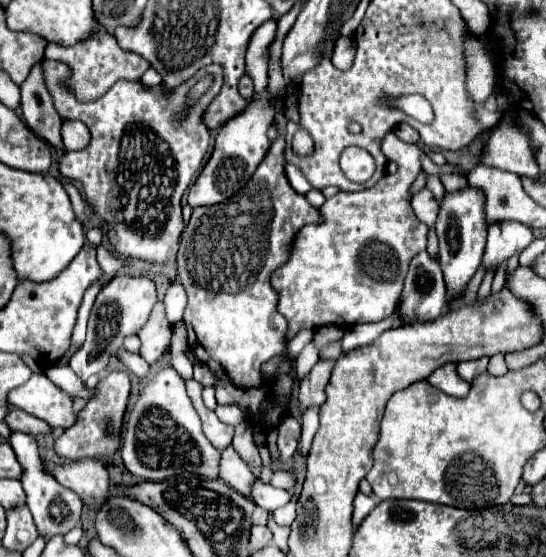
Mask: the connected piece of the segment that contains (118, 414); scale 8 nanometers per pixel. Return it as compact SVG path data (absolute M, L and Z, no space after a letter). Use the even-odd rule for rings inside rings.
M113 371L97 385L97 389L99 389L97 397L91 399L79 413L79 421L73 427L65 429L59 439L55 439L53 449L55 449L57 457L67 459L67 461L79 461L85 457L103 459L117 451L119 441L121 441L123 415L125 415L125 407L127 407L127 399L129 399L129 389L131 389L129 375L125 371Z

